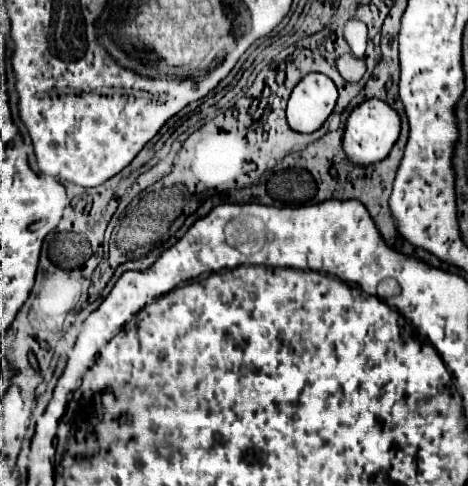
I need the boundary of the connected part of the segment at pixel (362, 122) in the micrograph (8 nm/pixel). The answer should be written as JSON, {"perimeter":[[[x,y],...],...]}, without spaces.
{"perimeter":[[[368,99],[362,105],[358,105],[352,111],[352,115],[348,117],[342,147],[344,147],[344,153],[348,155],[348,159],[354,165],[366,167],[370,163],[382,161],[390,153],[390,149],[396,143],[398,135],[400,135],[400,117],[398,117],[398,113],[386,101]]]}

